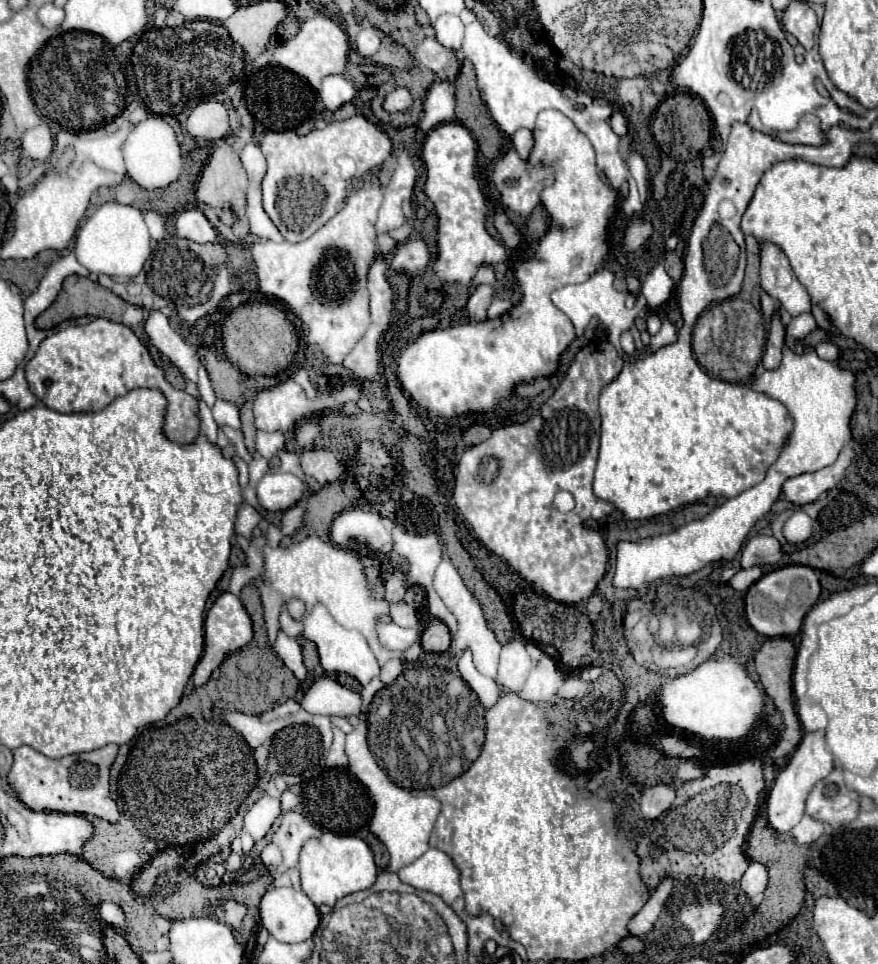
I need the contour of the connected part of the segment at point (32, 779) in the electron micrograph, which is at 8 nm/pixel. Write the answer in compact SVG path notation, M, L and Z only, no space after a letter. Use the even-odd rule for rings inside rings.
M106 745L102 749L90 753L68 755L62 759L50 759L42 753L20 747L14 751L14 765L8 773L10 787L18 793L20 801L26 803L34 811L58 811L58 813L80 813L80 815L96 815L110 823L116 823L120 813L108 791L108 771L118 753L118 745ZM84 767L92 769L92 779L84 777Z

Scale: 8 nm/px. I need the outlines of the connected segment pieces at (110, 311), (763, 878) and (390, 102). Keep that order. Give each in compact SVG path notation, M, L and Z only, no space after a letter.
M72 275L64 281L62 291L58 295L58 299L36 319L36 327L38 329L50 329L62 321L68 319L78 319L78 317L104 317L110 319L114 323L122 323L128 325L132 331L136 331L136 335L146 341L144 335L144 311L140 307L132 307L130 303L126 303L124 299L120 299L118 295L114 295L112 291L104 289L100 283L88 279L88 277L80 277L80 275Z
M750 863L746 873L740 879L740 889L748 897L754 897L754 895L764 893L766 885L768 885L768 871L766 871L766 867L760 865L760 863Z
M400 87L400 89L392 91L384 101L384 109L386 111L404 111L404 97L410 97L408 89Z

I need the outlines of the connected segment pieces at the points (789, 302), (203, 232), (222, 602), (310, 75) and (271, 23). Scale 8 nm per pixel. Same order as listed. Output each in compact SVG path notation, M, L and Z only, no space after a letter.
M772 243L760 247L760 279L762 289L776 299L790 317L810 311L806 289L794 275L786 255Z
M188 209L176 217L176 235L194 243L214 243L218 233L202 211Z
M226 591L222 595L218 595L218 599L214 601L214 605L210 607L208 615L206 615L206 621L204 621L204 653L202 653L202 659L198 661L196 669L194 669L194 675L192 675L192 681L196 687L204 685L212 671L218 669L218 665L224 661L224 657L244 645L248 645L254 637L254 629L252 629L252 619L248 615L248 611L244 609L242 601L238 595Z
M316 15L316 17L308 19L306 23L302 23L300 33L294 39L276 47L274 61L278 65L290 69L292 73L304 77L314 89L320 89L324 77L344 73L344 67L348 61L348 49L350 49L350 43L348 43L348 37L342 31L342 27L336 25L326 15Z
M260 1L238 7L236 13L230 19L226 19L222 25L228 29L232 41L244 49L246 59L253 60L266 49L266 43L270 41L270 37L274 35L276 27L282 23L284 17L286 17L286 5L282 1Z

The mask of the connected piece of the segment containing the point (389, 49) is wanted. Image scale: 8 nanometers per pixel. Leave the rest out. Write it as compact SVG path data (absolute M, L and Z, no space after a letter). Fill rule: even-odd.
M382 37L382 49L372 59L376 59L376 63L380 63L380 65L392 65L398 69L410 69L412 67L412 59L410 59L408 51L402 45L396 45L388 37Z

